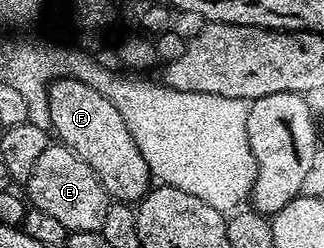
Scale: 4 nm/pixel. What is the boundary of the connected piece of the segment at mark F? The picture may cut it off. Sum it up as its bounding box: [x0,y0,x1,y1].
[47,80,153,202]

